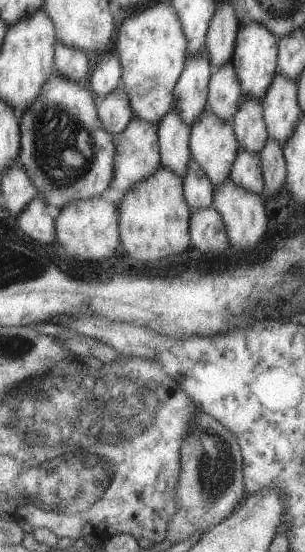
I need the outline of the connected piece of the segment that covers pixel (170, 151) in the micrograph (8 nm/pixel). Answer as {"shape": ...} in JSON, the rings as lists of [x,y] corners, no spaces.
{"shape":[[[171,108],[157,123],[160,163],[174,174],[184,178],[190,157],[190,125],[180,118],[178,111]]]}

